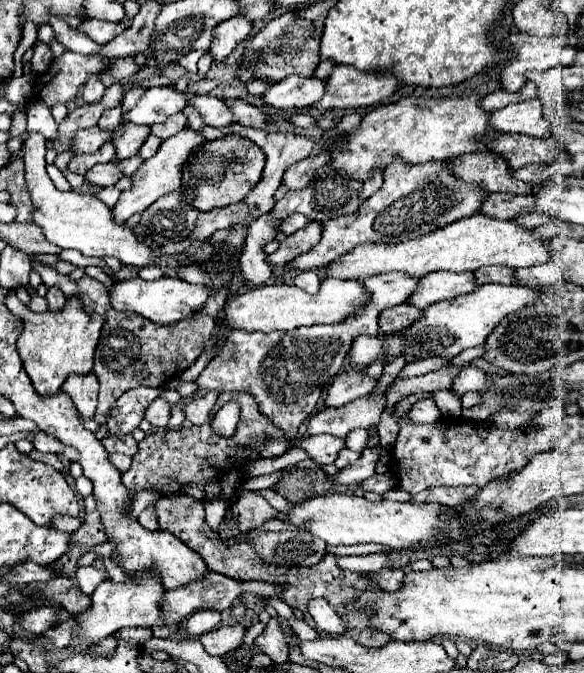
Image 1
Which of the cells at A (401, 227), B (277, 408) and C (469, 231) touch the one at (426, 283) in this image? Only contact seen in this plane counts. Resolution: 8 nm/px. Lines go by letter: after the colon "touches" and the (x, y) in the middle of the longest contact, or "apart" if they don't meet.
A: apart
B: touches (414, 290)
C: touches (448, 270)

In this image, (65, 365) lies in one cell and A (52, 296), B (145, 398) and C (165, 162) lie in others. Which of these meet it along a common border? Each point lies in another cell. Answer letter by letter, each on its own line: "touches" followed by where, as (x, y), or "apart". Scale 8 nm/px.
A: touches (59, 309)
B: apart
C: apart

